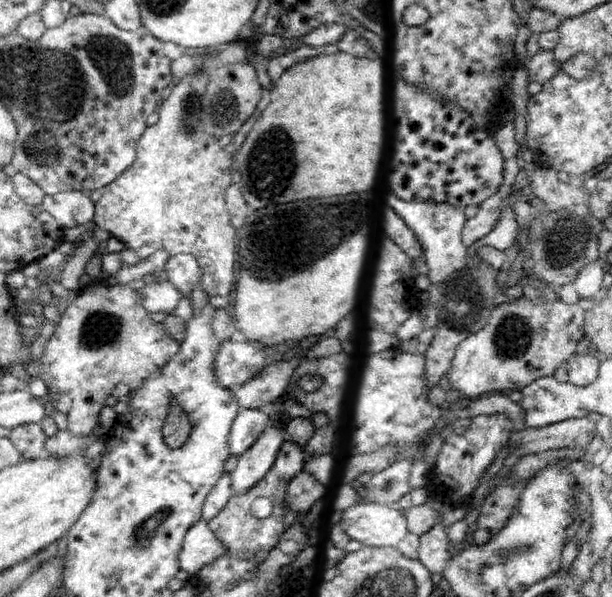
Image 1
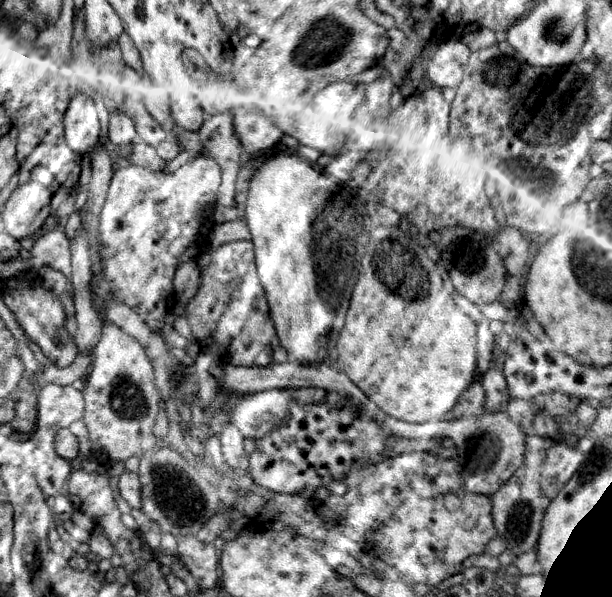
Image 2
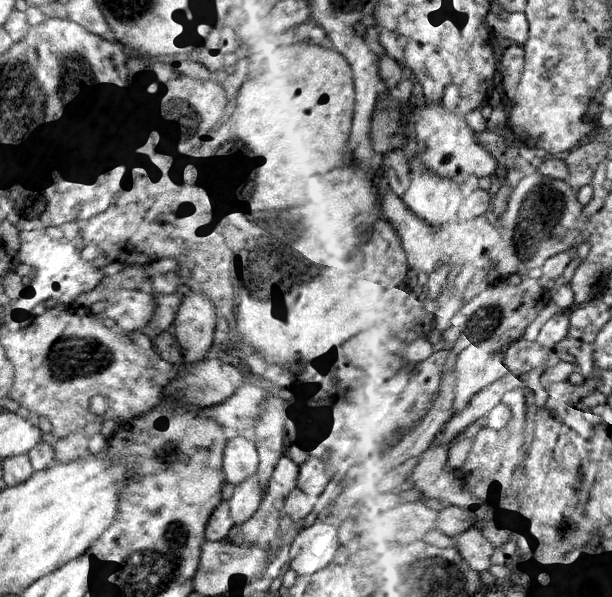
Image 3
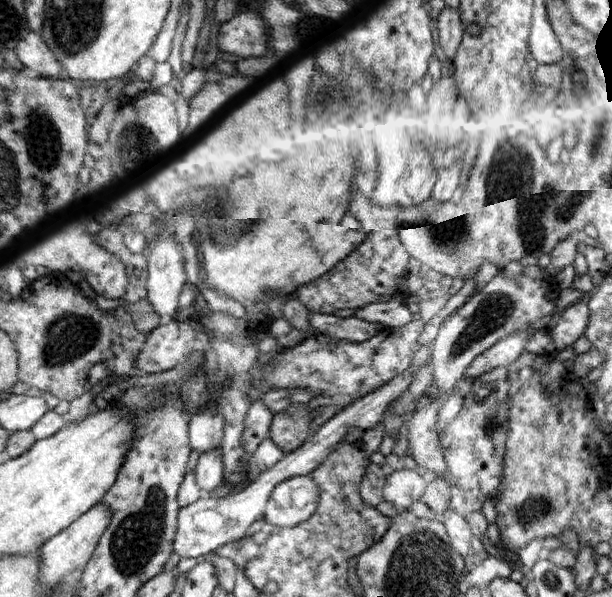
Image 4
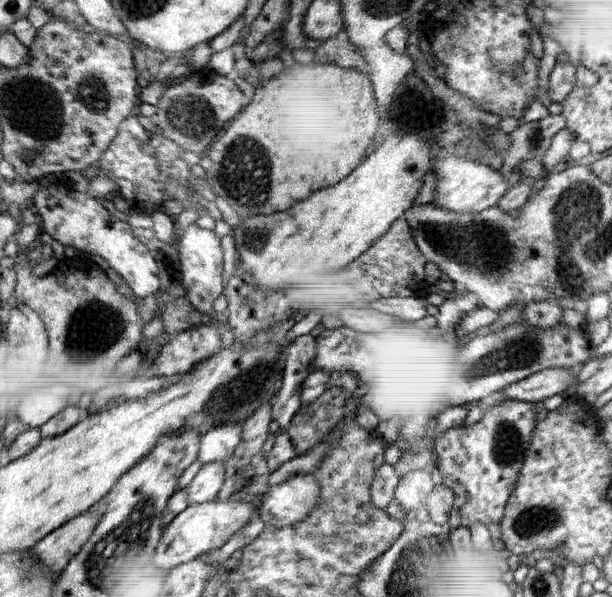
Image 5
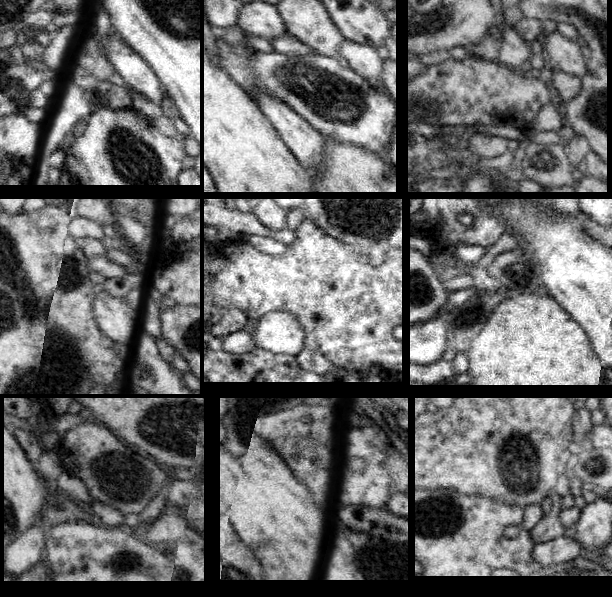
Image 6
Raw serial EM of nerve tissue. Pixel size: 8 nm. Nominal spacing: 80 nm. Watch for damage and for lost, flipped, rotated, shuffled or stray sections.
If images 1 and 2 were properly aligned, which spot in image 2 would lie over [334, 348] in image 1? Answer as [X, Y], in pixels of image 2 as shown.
[224, 203]

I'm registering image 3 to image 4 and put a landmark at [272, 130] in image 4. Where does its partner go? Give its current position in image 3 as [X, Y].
[336, 132]

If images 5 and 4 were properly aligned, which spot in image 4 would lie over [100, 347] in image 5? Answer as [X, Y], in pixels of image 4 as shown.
[72, 358]

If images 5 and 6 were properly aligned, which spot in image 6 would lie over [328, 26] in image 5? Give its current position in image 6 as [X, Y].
[433, 343]

